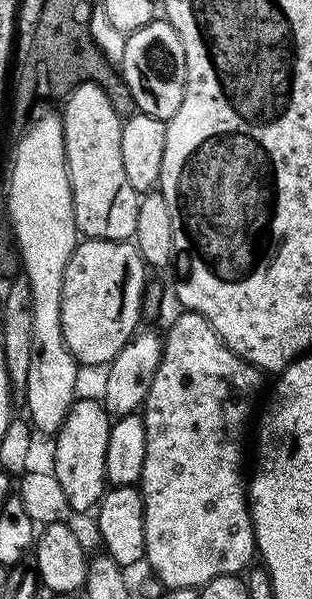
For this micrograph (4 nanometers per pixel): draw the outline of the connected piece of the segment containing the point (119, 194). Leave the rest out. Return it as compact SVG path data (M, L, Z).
M79 83L71 95L63 100L62 106L64 152L68 162L68 180L72 190L77 232L84 239L131 240L138 225L141 196L132 188L130 181L126 181L126 169L122 166L122 120L118 113L114 113L108 92L96 83Z

